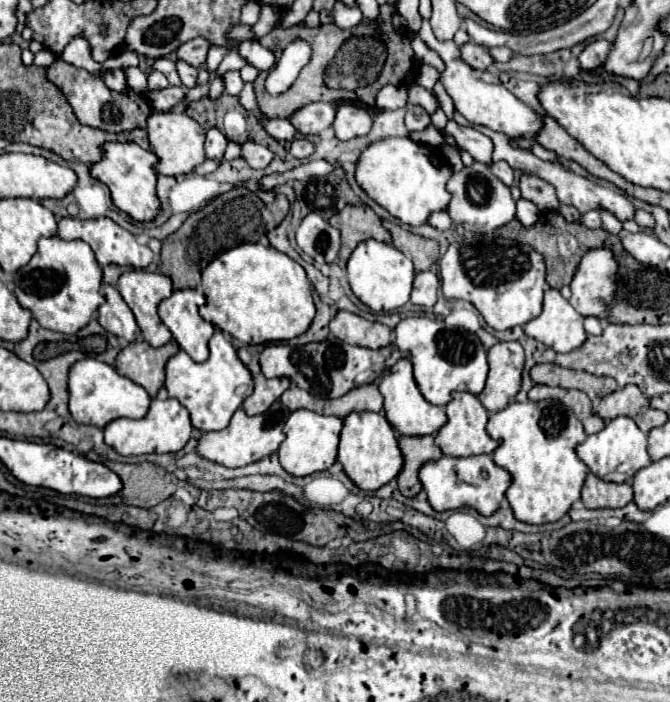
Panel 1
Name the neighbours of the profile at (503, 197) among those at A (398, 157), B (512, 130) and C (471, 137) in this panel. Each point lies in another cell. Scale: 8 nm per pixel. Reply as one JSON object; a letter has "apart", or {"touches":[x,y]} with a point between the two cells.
{"A":{"touches":[448,191]},"B":"apart","C":{"touches":[482,162]}}

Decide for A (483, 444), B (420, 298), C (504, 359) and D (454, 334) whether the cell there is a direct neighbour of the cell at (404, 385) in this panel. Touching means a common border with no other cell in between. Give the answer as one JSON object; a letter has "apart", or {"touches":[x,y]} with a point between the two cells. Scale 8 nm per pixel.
{"A":{"touches":[444,423]},"B":"apart","C":"apart","D":{"touches":[418,387]}}

